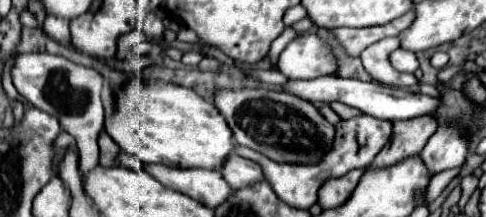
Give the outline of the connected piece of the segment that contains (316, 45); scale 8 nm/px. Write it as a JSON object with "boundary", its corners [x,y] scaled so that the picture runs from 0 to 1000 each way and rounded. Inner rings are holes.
{"boundary":[[[623,161],[603,180],[574,253],[574,327],[591,364],[648,364],[689,336],[689,263],[656,161]]]}

